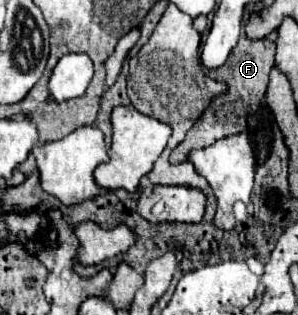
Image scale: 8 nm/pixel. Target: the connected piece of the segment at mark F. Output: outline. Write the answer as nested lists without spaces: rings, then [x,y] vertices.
[[[247,35],[241,37],[237,47],[231,51],[229,59],[225,61],[227,71],[223,75],[219,75],[219,81],[227,85],[227,93],[219,95],[217,99],[211,101],[211,105],[205,109],[201,119],[189,129],[187,137],[171,151],[171,155],[169,155],[171,163],[183,163],[187,159],[189,151],[207,147],[207,145],[215,143],[217,139],[223,139],[227,135],[234,135],[246,129],[248,118],[251,113],[257,111],[261,99],[265,97],[269,71],[275,65],[273,57],[275,57],[275,43],[271,43],[269,39],[249,39]]]

